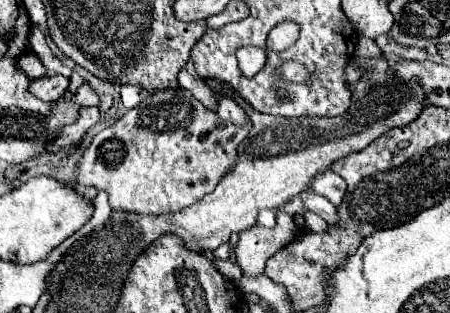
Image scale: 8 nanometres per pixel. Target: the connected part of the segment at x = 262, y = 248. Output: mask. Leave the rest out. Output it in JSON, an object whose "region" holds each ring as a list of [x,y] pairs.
{"region":[[[278,213],[276,225],[272,229],[254,225],[239,234],[238,253],[244,255],[245,259],[238,259],[238,265],[242,273],[250,277],[258,277],[264,273],[266,261],[280,251],[280,247],[288,245],[296,237],[298,229],[290,215]]]}

